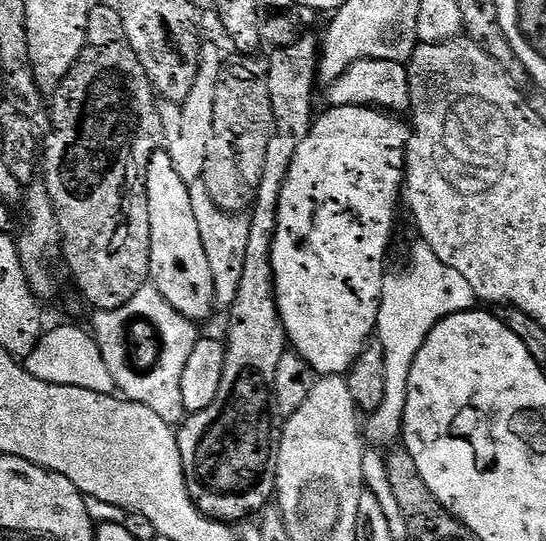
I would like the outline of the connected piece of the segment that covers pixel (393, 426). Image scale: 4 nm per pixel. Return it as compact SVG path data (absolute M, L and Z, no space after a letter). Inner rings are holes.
M416 243L411 251L411 264L383 280L377 342L385 349L385 401L381 401L381 409L370 412L368 419L371 420L365 423L366 442L375 449L391 449L400 442L409 373L417 353L421 353L421 345L425 345L425 337L429 337L431 330L445 317L472 310L477 303L469 281L465 281L457 269L449 269L428 243Z

